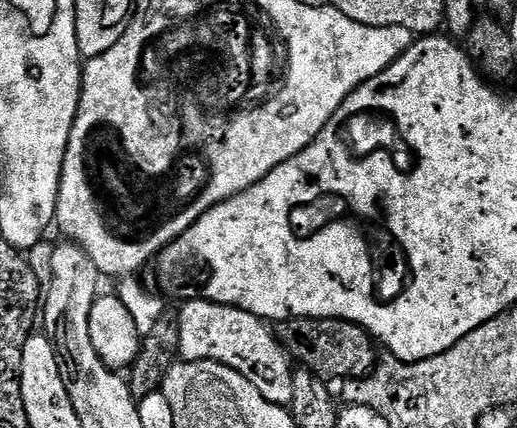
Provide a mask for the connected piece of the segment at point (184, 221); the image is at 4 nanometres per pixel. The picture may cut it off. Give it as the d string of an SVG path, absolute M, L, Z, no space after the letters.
M66 153L64 156L60 190L56 200L55 224L58 229L60 225L61 231L68 236L65 238L69 242L76 244L82 251L86 251L86 255L90 255L94 267L105 278L123 279L129 275L139 274L139 269L151 257L153 260L160 250L165 249L168 244L181 237L203 214L204 212L200 208L192 208L184 217L172 221L172 225L168 225L168 229L164 229L164 233L156 233L156 237L152 237L152 241L148 241L148 245L120 245L120 241L112 241L112 237L108 237L108 233L104 233L103 227L100 226L100 217L96 217L92 205L92 196L88 194L88 185L84 185L84 173L80 173L80 169L72 169L72 153Z

